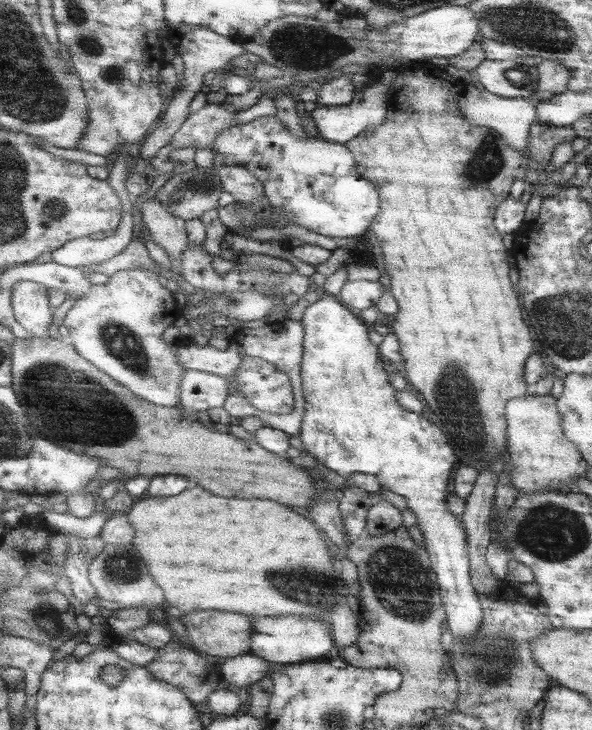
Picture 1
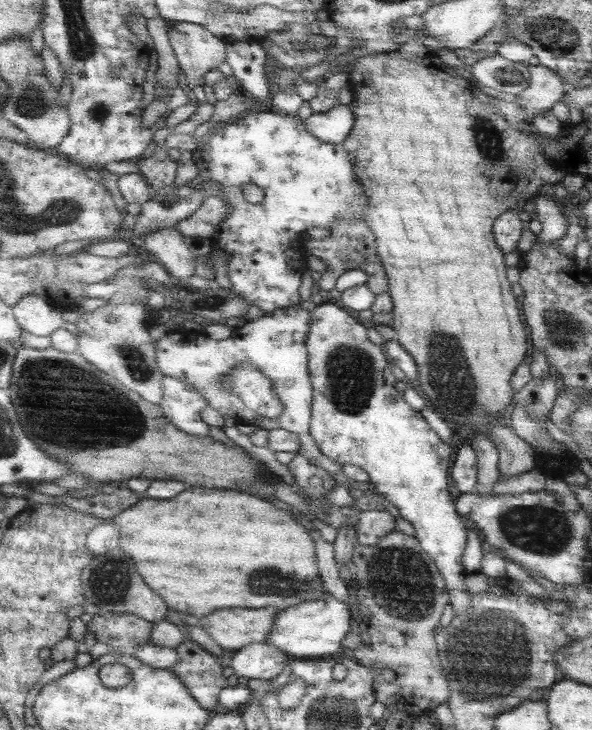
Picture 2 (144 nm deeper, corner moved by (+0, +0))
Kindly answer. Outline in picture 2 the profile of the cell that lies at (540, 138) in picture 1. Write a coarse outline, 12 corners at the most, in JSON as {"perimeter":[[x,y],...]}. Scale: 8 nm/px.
{"perimeter":[[437,54],[353,64],[345,148],[433,412],[529,336],[501,214],[567,172]]}

